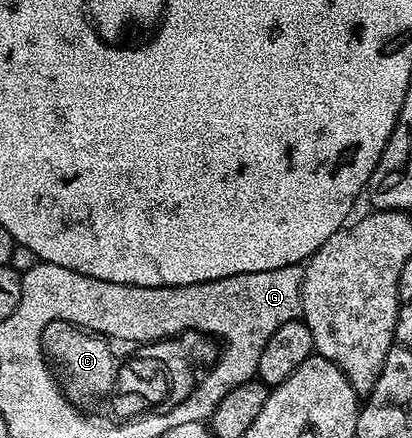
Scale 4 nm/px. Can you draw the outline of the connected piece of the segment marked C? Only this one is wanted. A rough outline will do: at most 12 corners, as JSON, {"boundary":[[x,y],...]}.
{"boundary":[[65,320],[41,347],[60,368],[71,403],[106,393],[116,378],[111,343]]}

